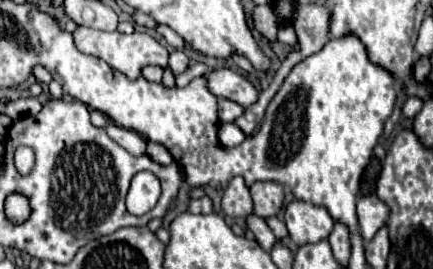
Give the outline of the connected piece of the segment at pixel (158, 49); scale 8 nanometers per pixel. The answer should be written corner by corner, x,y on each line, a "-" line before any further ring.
77,27
73,31
73,37
75,37
75,45
77,45
79,51
95,55
99,59
105,59
113,69
125,73
129,79
137,79
145,65
167,67
169,51
155,37
151,37
145,31
135,31
133,35
123,35
119,31
105,33
105,31
97,31
97,29
91,29
91,27

